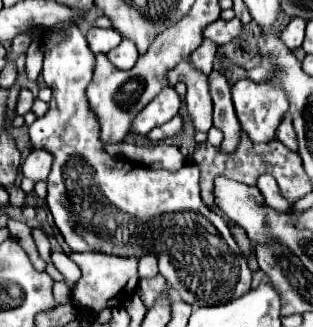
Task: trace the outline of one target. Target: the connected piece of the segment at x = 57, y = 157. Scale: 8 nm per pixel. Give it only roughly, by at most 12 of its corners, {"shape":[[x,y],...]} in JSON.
{"shape":[[80,28],[42,44],[48,208],[74,252],[158,254],[186,304],[248,294],[200,170],[104,150]]}

